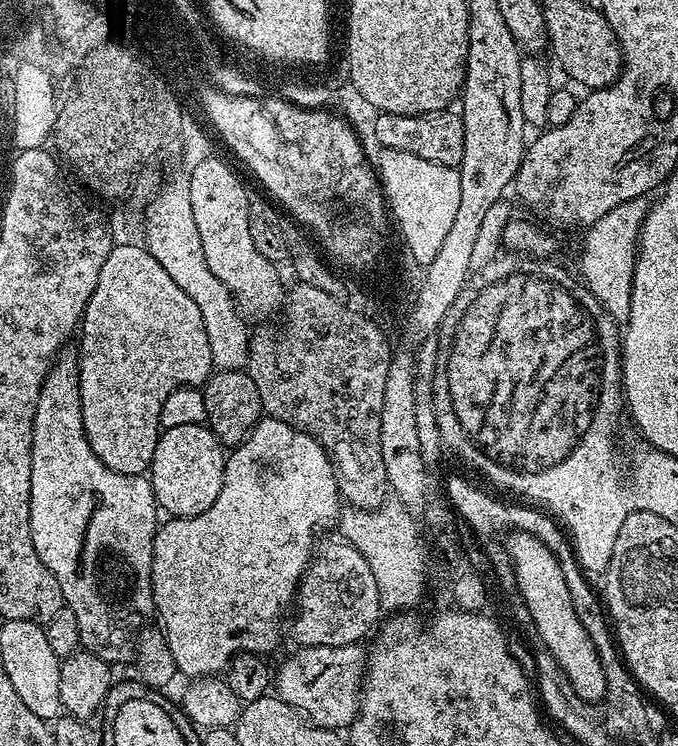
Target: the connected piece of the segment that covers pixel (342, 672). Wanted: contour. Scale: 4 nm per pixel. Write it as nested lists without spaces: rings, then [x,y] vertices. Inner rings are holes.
[[[360,644],[346,646],[297,647],[293,656],[288,656],[274,672],[274,692],[282,702],[295,708],[303,719],[318,728],[333,730],[347,729],[356,721],[356,711],[360,708],[360,694],[366,671],[366,652]]]

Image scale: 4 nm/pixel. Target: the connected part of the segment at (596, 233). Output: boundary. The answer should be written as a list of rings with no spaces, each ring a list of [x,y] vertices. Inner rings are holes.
[[[647,199],[622,202],[622,206],[614,206],[610,214],[602,214],[595,222],[591,236],[588,239],[588,252],[585,252],[584,271],[581,278],[588,279],[583,283],[598,298],[602,310],[610,314],[610,318],[618,326],[627,326],[630,322],[630,298],[632,297],[632,283],[634,282],[634,266],[640,243],[640,231],[650,207]]]

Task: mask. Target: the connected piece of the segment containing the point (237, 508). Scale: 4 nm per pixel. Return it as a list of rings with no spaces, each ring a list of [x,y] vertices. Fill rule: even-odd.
[[[261,418],[261,420],[256,423],[256,427],[253,428],[252,432],[246,437],[236,447],[233,447],[231,451],[227,453],[224,462],[224,477],[222,478],[222,490],[218,490],[218,498],[214,498],[214,506],[210,506],[210,510],[206,510],[202,514],[197,516],[177,516],[175,518],[165,519],[165,524],[161,523],[156,529],[156,537],[152,540],[152,603],[154,605],[155,615],[158,617],[160,615],[159,627],[162,629],[162,635],[164,641],[168,643],[170,654],[173,655],[173,662],[176,663],[177,673],[182,677],[188,676],[187,678],[208,678],[213,674],[220,674],[225,671],[228,667],[228,661],[232,659],[233,656],[237,656],[240,652],[255,652],[257,654],[269,654],[280,644],[280,615],[284,611],[291,609],[293,607],[294,601],[296,599],[296,590],[300,587],[300,578],[302,573],[308,569],[308,565],[314,555],[314,545],[317,543],[316,540],[316,528],[328,528],[337,523],[338,517],[341,515],[342,507],[342,497],[340,495],[340,487],[336,484],[336,469],[332,467],[332,460],[326,454],[326,450],[322,447],[317,440],[312,437],[308,432],[301,432],[295,428],[291,428],[286,422],[281,420],[273,420],[271,418]]]

